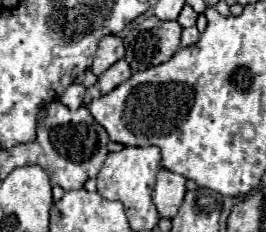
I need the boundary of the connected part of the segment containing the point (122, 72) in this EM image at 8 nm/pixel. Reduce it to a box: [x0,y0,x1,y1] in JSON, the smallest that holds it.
[98,60,132,94]

